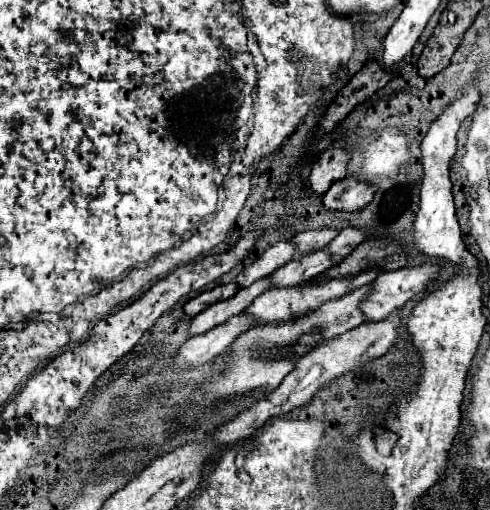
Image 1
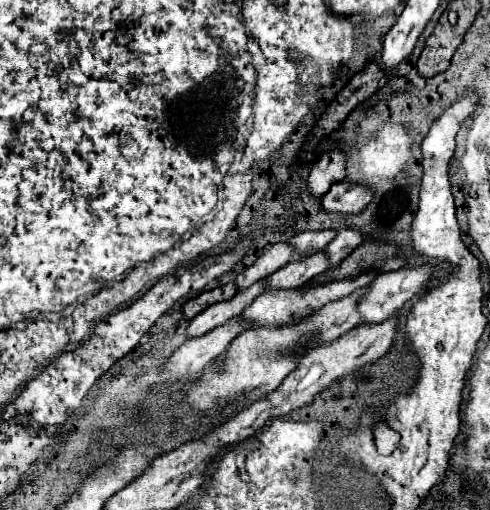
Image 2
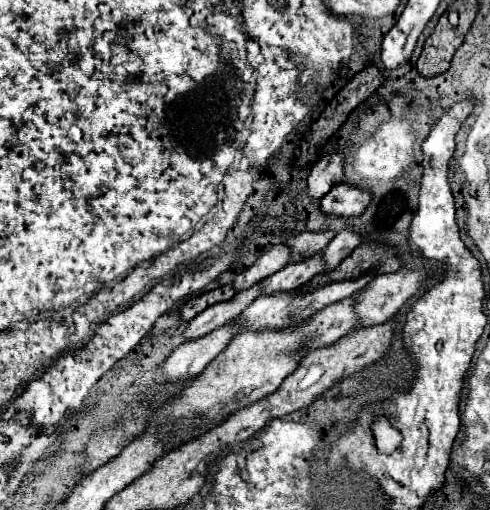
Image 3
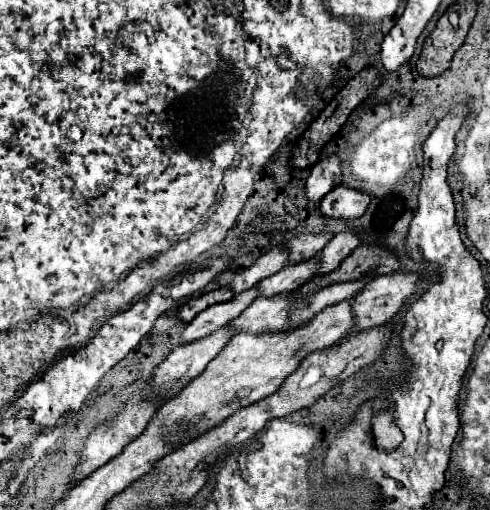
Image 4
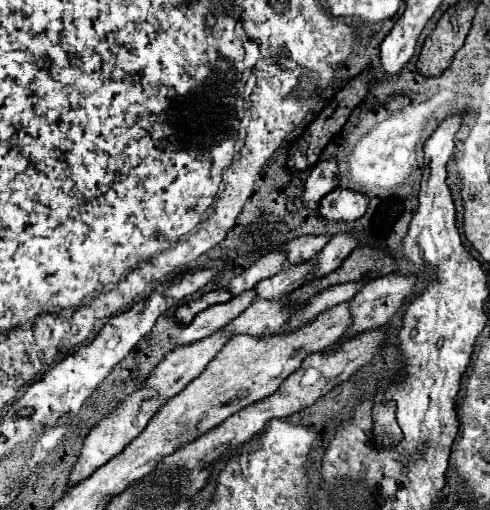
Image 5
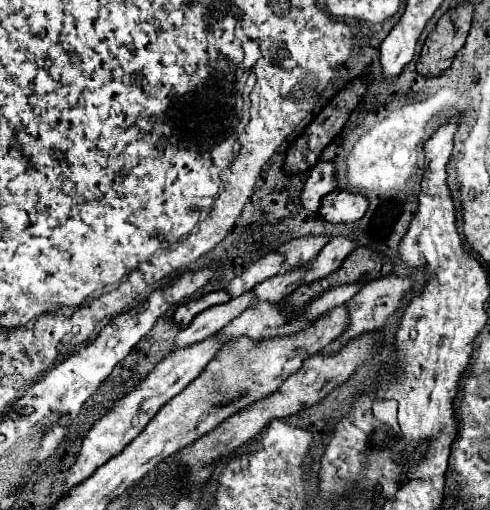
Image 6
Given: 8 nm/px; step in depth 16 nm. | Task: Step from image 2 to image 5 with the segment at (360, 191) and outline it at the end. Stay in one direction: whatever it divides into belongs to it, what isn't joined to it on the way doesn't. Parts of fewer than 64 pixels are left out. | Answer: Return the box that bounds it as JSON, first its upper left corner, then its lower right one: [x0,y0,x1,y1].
[320,188,368,222]

